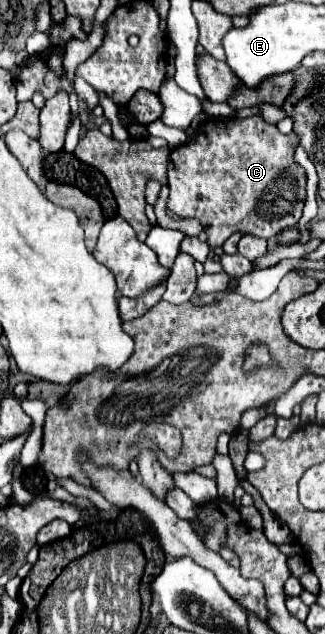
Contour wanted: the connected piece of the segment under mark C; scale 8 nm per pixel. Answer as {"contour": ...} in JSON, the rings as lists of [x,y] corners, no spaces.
{"contour":[[[247,117],[247,119],[207,119],[207,123],[195,133],[193,139],[189,139],[185,145],[177,147],[171,155],[169,155],[169,199],[167,199],[167,209],[179,217],[193,217],[193,219],[199,219],[199,223],[203,225],[205,233],[209,235],[209,247],[215,249],[215,247],[221,247],[223,241],[231,235],[231,233],[249,233],[249,235],[255,235],[255,237],[263,237],[263,239],[269,239],[273,235],[277,235],[281,229],[285,227],[293,227],[297,225],[297,221],[301,219],[301,213],[303,213],[303,205],[305,205],[305,169],[297,165],[293,153],[295,153],[295,147],[299,145],[299,137],[297,133],[289,133],[289,135],[283,135],[275,125],[271,123],[265,123],[261,117]]]}

